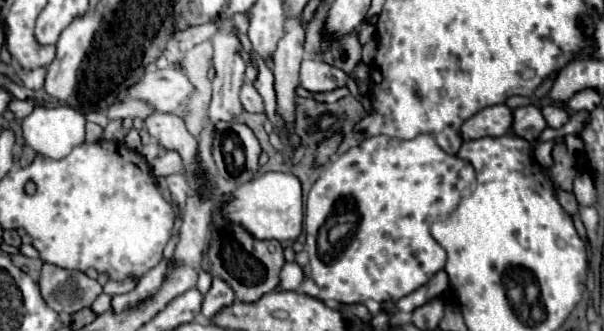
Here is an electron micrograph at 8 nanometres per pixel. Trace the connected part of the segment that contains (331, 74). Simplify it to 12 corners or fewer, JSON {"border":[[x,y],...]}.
{"border":[[319,59],[301,63],[299,85],[311,93],[345,87],[347,75]]}

